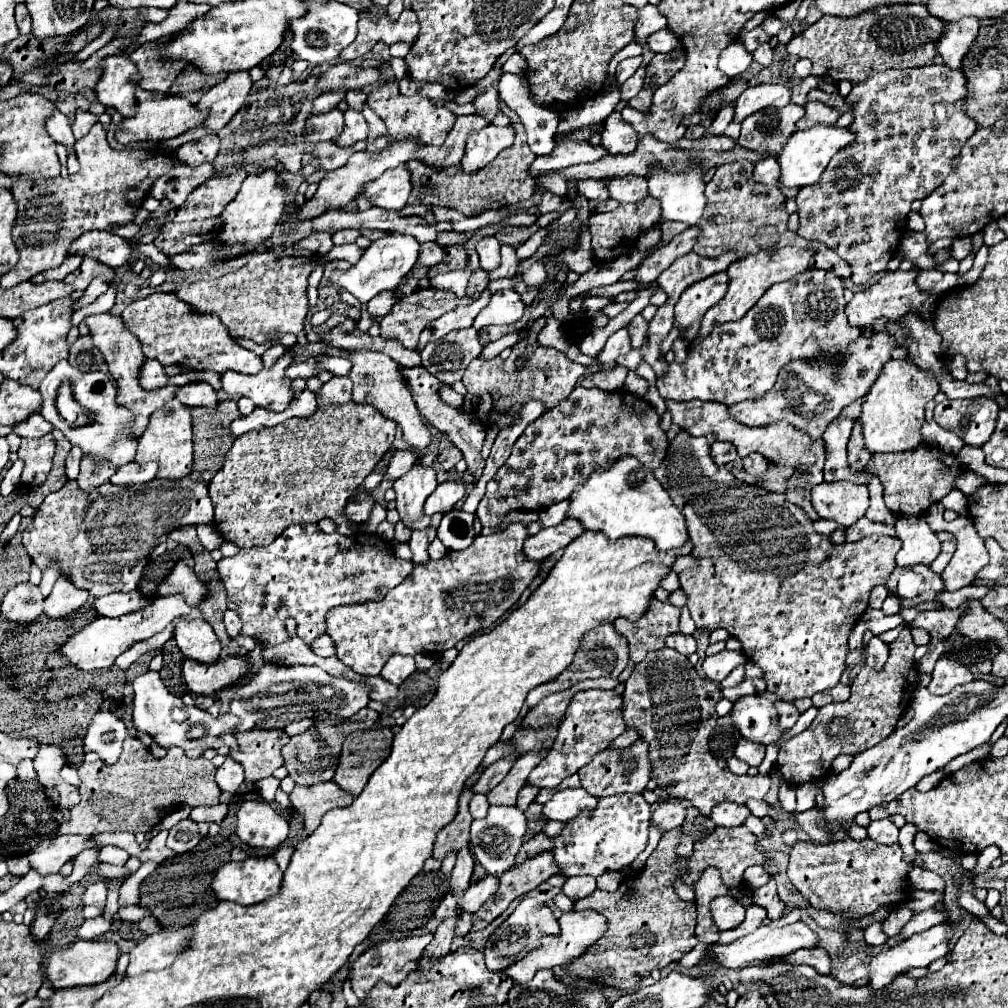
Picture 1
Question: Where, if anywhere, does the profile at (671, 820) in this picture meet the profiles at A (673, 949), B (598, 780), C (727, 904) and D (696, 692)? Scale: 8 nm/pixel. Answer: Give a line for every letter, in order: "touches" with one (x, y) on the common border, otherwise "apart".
A: touches (672, 828)
B: apart
C: apart
D: touches (678, 798)

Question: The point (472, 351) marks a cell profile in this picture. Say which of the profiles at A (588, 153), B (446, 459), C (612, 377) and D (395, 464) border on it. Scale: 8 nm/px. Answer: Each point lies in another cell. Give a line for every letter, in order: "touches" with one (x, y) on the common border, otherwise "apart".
A: apart
B: apart
C: apart
D: apart

